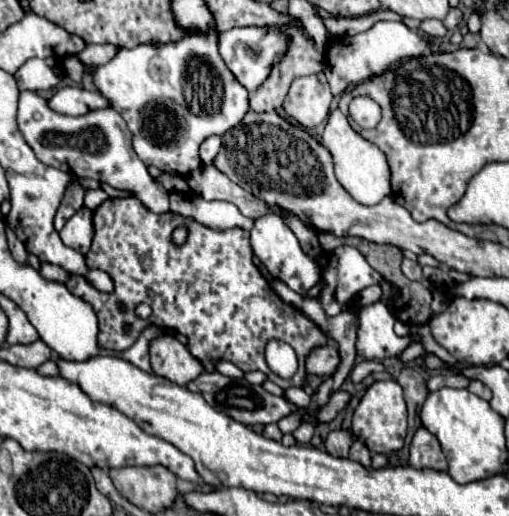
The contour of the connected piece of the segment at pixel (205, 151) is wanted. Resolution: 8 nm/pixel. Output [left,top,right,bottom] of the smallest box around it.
[200,135,222,165]

